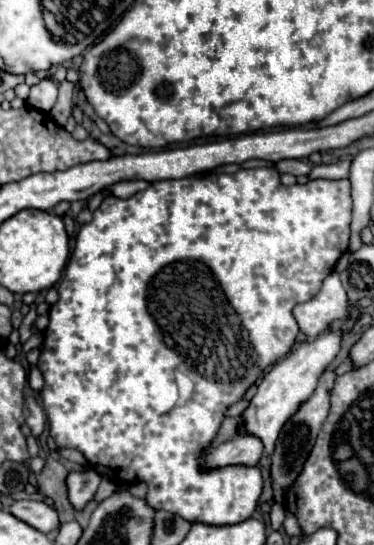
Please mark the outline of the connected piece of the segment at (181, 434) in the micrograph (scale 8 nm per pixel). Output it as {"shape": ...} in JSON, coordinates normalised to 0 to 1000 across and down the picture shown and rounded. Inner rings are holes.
{"shape":[[[679,308],[679,312],[636,312],[626,319],[583,319],[583,323],[556,323],[556,327],[481,327],[481,330],[460,330],[460,334],[406,334],[390,349],[380,352],[364,352],[353,363],[337,363],[337,367],[321,367],[321,363],[283,363],[262,385],[251,389],[251,400],[241,411],[225,411],[203,433],[203,448],[198,448],[198,459],[193,459],[193,470],[187,470],[187,481],[176,488],[176,499],[166,506],[166,517],[155,525],[155,539],[160,539],[160,550],[134,565],[134,594],[128,602],[118,606],[118,631],[112,631],[112,650],[107,650],[107,661],[102,661],[102,675],[118,690],[118,712],[107,719],[107,730],[112,730],[112,745],[118,745],[118,756],[128,763],[128,774],[134,774],[134,800],[150,807],[155,818],[176,818],[176,822],[203,822],[214,826],[241,855],[278,877],[299,881],[305,888],[358,888],[358,884],[396,884],[396,921],[417,932],[417,936],[449,936],[460,943],[481,943],[487,950],[503,950],[508,958],[545,958],[545,961],[578,961],[578,965],[594,965],[594,961],[636,961],[636,958],[652,958],[663,950],[674,950],[679,936],[684,936],[684,925],[690,925],[690,914],[695,914],[695,903],[701,903],[701,870],[684,855],[663,859],[663,855],[604,855],[604,859],[588,859],[588,862],[561,862],[561,866],[540,866],[535,862],[535,829],[540,822],[551,822],[561,815],[561,807],[572,804],[583,782],[594,778],[599,771],[599,752],[636,738],[647,730],[647,723],[679,705],[684,694],[695,694],[706,686],[711,675],[722,675],[733,664],[743,664],[749,657],[759,657],[786,624],[791,624],[791,613],[797,613],[797,594],[791,594],[791,583],[781,576],[781,565],[791,558],[807,558],[818,550],[829,550],[834,543],[845,543],[861,528],[861,517],[872,510],[872,503],[882,503],[909,473],[909,466],[920,466],[930,459],[930,444],[936,444],[936,404],[941,404],[941,360],[936,360],[936,330],[930,327],[914,327],[914,330],[872,330],[872,327],[850,327],[850,330],[829,330],[818,338],[786,338],[786,341],[759,341],[749,334],[749,319],[733,312],[733,308]],[[465,679],[481,679],[487,686],[497,686],[508,697],[519,697],[519,723],[513,730],[492,741],[492,745],[471,745],[471,694],[465,694]]]}

